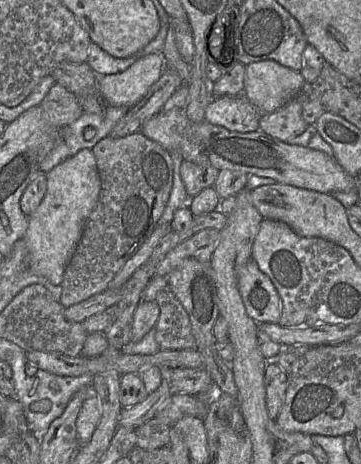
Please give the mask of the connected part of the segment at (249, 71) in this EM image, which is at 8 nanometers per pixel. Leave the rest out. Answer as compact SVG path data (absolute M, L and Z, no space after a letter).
M274 60L252 62L246 66L243 96L261 113L267 114L304 91L305 82L299 71Z

